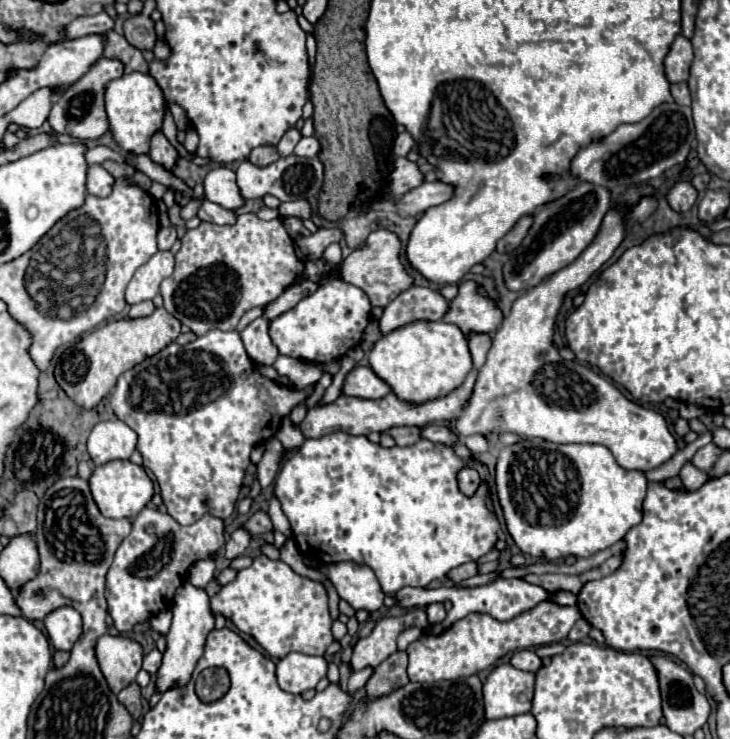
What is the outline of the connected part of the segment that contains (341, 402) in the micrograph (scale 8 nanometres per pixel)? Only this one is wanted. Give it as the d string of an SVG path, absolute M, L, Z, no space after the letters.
M470 371L468 379L456 391L452 391L448 397L434 399L424 405L404 403L394 393L388 393L382 399L358 399L358 397L340 395L334 403L310 407L304 421L300 423L300 429L306 439L312 439L312 437L322 437L322 435L328 435L334 431L344 431L350 435L368 435L372 431L382 433L396 425L428 425L428 423L436 423L436 421L458 419L462 413L462 403L470 397L470 393L474 389L474 379L476 379L476 371Z

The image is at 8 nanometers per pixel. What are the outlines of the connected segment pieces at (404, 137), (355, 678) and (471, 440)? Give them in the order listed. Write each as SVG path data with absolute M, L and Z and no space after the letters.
M400 133L396 139L394 139L394 155L408 155L408 151L412 149L414 145L414 139L408 135L408 133Z
M367 667L361 671L353 672L348 681L348 690L354 693L360 689L373 673L373 667Z
M476 434L466 439L465 445L474 456L477 456L489 449L490 441L484 435Z

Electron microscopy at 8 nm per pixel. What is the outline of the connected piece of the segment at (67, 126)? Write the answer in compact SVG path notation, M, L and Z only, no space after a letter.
M102 57L84 77L80 77L76 83L72 83L54 103L52 113L48 117L48 123L54 133L58 135L70 135L74 139L100 139L104 133L110 131L110 123L106 119L104 111L104 85L100 81L110 81L122 77L122 63L114 59Z

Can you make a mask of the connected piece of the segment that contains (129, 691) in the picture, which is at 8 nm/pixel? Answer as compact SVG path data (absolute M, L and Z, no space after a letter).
M130 683L128 687L124 687L118 693L118 701L130 711L130 715L134 715L136 719L140 717L142 703L140 703L140 687L138 687L138 683Z

